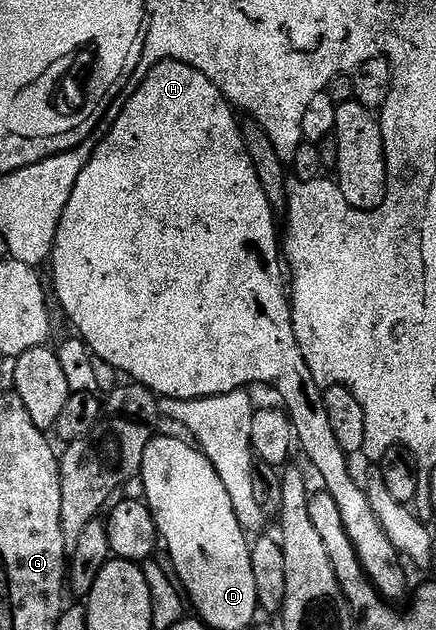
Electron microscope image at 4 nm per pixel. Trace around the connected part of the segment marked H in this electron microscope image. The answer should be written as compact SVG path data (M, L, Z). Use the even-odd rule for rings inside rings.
M161 61L146 70L144 77L147 78L136 87L135 94L124 103L119 118L111 125L111 130L108 128L103 134L102 141L96 144L81 175L77 175L73 195L69 195L69 203L61 215L61 223L55 236L55 248L52 249L49 258L51 273L55 276L55 293L59 296L59 305L67 312L68 319L75 324L74 332L82 338L100 362L103 360L105 364L128 373L131 376L128 378L132 382L144 385L160 398L176 397L182 401L195 401L199 397L216 397L246 390L252 387L251 385L276 385L283 396L282 408L287 416L293 419L294 440L298 448L299 445L303 448L303 453L311 460L312 467L319 472L319 477L323 480L322 488L329 495L333 495L337 511L341 511L341 523L345 523L345 531L353 543L364 575L384 599L391 603L399 603L407 593L404 562L378 523L373 508L370 507L366 488L355 483L349 473L348 453L341 447L341 443L337 443L329 420L329 410L325 407L324 386L319 385L317 379L313 379L313 371L309 371L309 363L305 363L305 355L301 355L301 347L297 343L297 335L291 322L289 289L285 284L285 265L281 260L281 237L280 234L279 237L275 234L277 213L272 209L269 199L265 199L261 179L257 179L257 171L253 171L253 159L249 159L249 151L245 147L240 118L235 118L236 110L221 90L209 83L209 79L201 75L201 71L185 63Z

